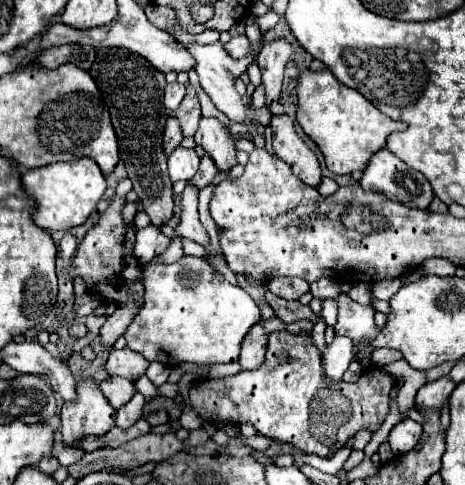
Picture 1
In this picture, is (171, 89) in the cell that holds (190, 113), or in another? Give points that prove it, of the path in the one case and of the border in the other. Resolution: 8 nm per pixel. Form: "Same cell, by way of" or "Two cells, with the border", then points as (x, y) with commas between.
Two cells, with the border (170, 112), (177, 110), (180, 107), (182, 100), (184, 100), (184, 96), (186, 96), (186, 85)

